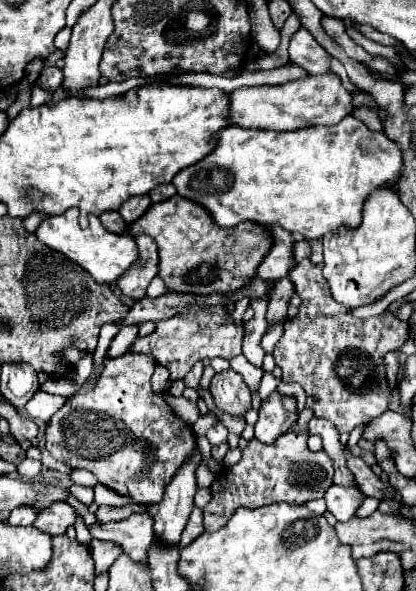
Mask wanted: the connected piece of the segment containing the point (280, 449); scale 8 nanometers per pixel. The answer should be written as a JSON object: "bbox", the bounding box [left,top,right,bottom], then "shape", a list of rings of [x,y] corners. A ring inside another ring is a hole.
{"bbox":[203,428,333,532],"shape":[[[291,428],[287,434],[277,438],[275,444],[261,444],[257,438],[243,450],[243,458],[237,466],[227,470],[225,478],[217,478],[211,484],[211,502],[203,508],[203,524],[207,532],[215,532],[231,518],[239,508],[259,508],[275,502],[303,504],[313,498],[323,498],[325,490],[333,484],[331,458],[325,452],[311,452],[307,448],[307,428]]]}

